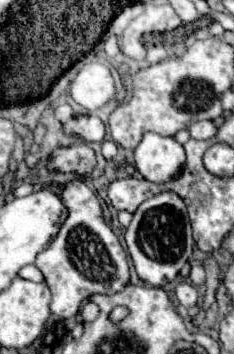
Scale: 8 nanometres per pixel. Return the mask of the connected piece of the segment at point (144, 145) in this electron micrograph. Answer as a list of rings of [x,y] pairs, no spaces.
[[[147,132],[135,148],[135,166],[149,182],[171,182],[185,166],[185,148],[175,138]]]

